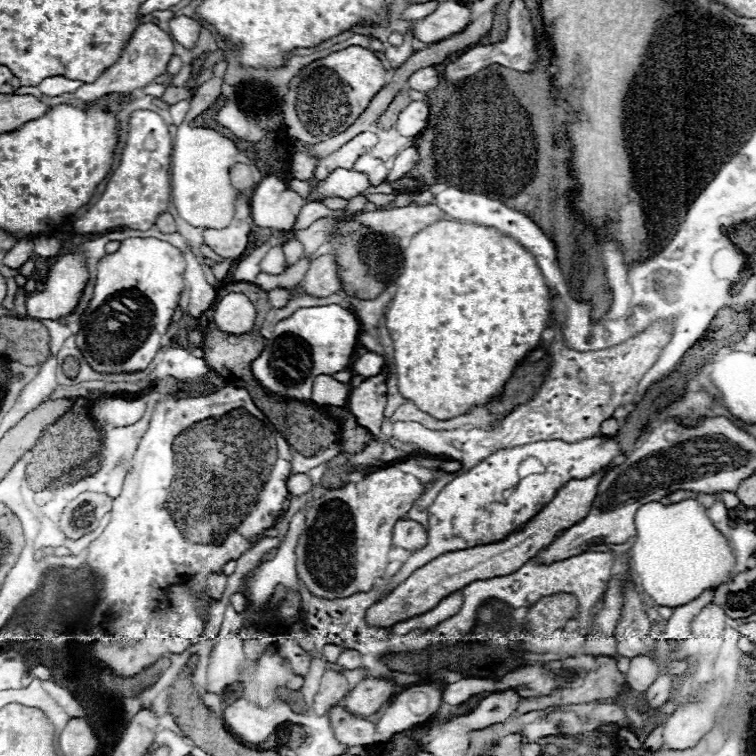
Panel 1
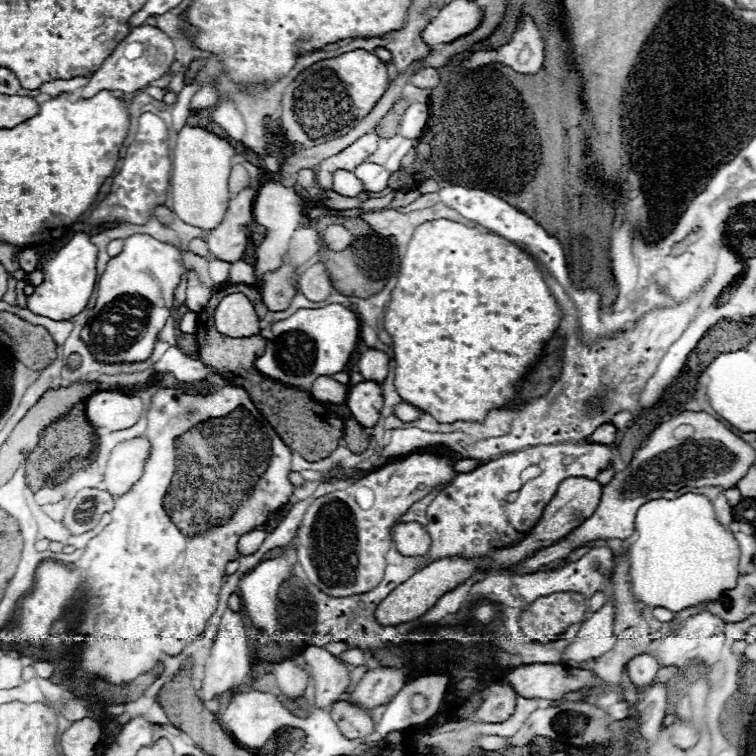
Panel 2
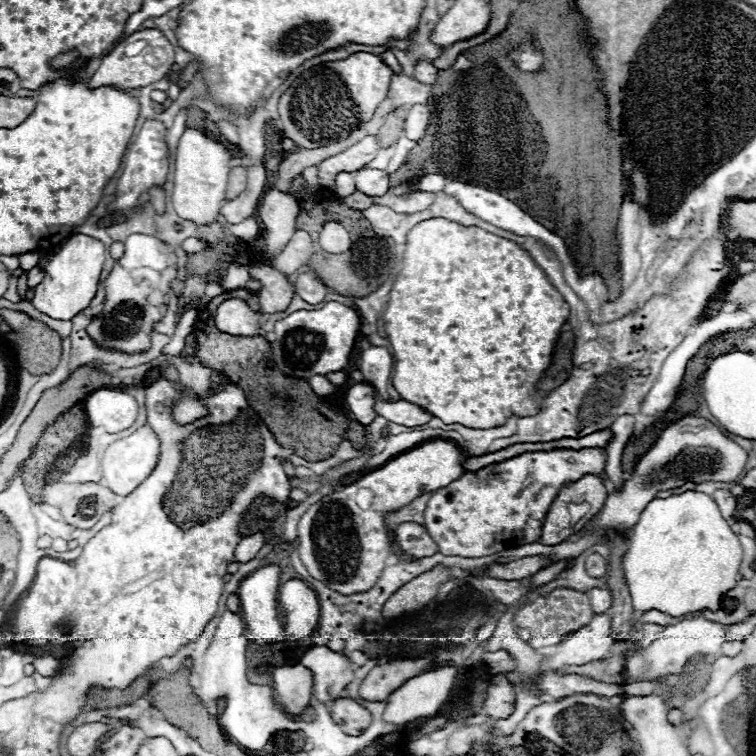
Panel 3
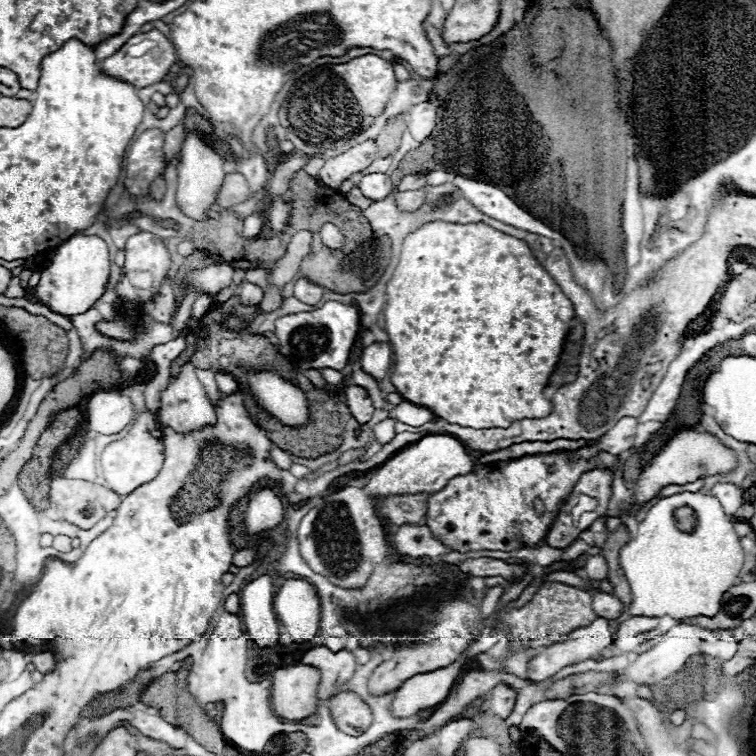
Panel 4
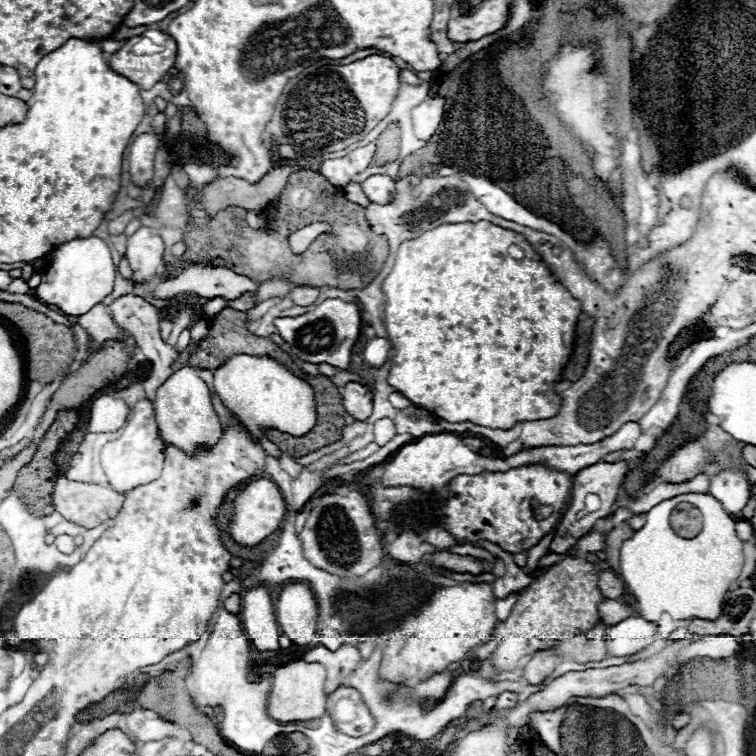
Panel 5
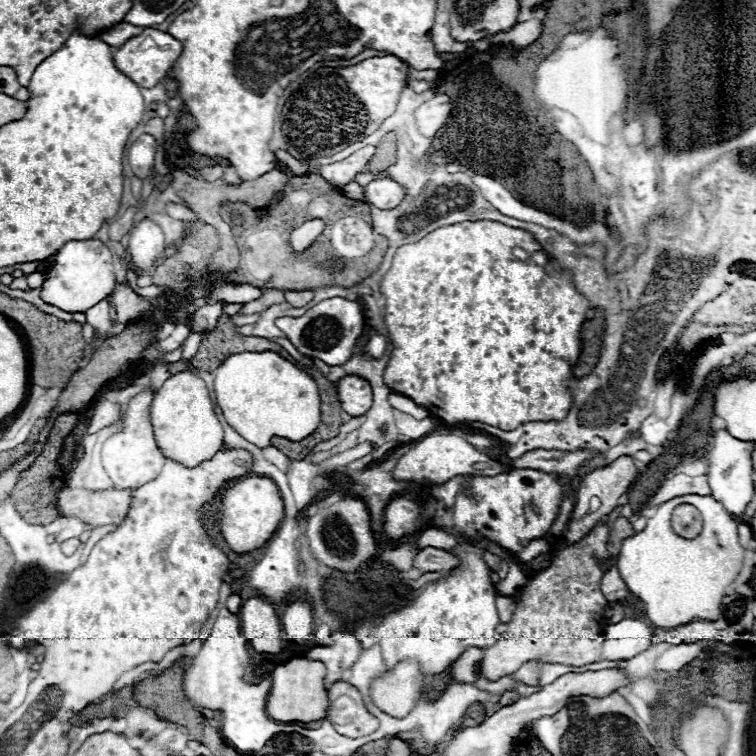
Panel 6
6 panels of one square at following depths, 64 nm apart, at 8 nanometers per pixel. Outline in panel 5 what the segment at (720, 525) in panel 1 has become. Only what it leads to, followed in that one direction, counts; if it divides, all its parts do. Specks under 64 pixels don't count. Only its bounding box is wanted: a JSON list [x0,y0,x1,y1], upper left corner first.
[708,470,750,514]

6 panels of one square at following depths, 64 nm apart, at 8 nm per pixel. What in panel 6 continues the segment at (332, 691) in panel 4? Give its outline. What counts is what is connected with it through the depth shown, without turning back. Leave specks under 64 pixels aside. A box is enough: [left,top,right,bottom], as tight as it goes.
[306,632,362,688]

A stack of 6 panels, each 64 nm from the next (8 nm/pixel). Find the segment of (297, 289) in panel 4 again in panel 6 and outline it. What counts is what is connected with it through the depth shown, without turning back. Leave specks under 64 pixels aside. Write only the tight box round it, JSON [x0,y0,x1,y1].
[286,290,314,308]

